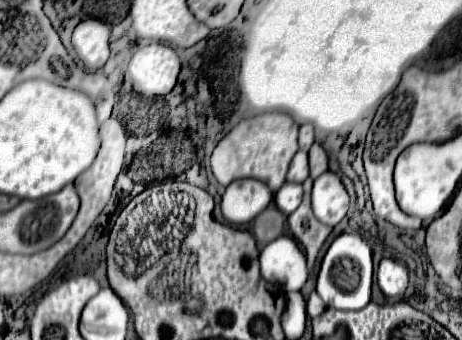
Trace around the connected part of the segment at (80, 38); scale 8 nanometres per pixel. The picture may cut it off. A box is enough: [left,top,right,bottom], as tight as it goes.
[72,19,110,71]

